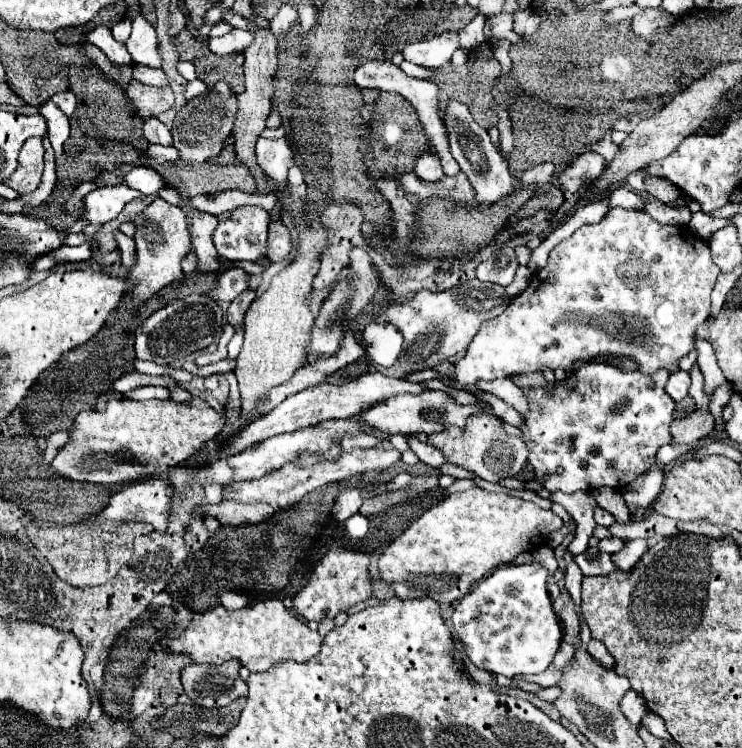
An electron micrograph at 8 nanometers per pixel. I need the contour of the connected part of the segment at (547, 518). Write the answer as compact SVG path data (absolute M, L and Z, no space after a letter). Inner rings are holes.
M483 489L453 493L429 507L383 551L379 573L399 599L429 597L439 603L453 603L473 583L489 577L493 569L511 563L513 557L531 549L531 537L535 541L547 539L559 527L563 527L563 521L533 501Z

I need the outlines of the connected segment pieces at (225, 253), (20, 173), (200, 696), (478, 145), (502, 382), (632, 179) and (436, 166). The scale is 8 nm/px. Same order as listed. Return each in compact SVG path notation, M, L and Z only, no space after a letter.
M259 205L237 207L217 225L213 243L219 257L229 261L261 263L267 251L269 213Z
M27 139L19 151L17 171L9 179L5 179L5 185L15 189L19 195L35 191L43 175L43 153L45 149L41 139Z
M235 659L223 665L187 665L181 669L181 685L187 697L201 707L223 707L247 695Z
M449 101L445 107L445 127L449 135L449 149L453 159L459 163L459 169L467 175L471 185L475 187L475 199L483 207L489 207L491 203L505 199L513 193L513 177L507 169L505 157L495 149L495 145L489 139L489 133L471 117L469 109L459 101Z
M497 379L497 381L491 381L491 383L477 383L477 387L485 393L497 395L499 399L509 403L517 411L523 411L523 413L527 411L527 401L525 401L521 389L511 379Z
M641 170L636 171L635 173L629 175L626 182L631 189L637 192L645 191L644 179L646 177L646 174L644 172L645 172L644 170Z
M425 151L415 163L415 173L423 181L439 181L443 177L443 171L441 171L441 163L439 163L437 155Z

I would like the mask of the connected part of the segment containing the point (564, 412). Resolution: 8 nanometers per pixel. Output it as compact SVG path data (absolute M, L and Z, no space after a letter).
M589 361L563 381L555 381L549 395L547 385L529 389L525 393L529 401L529 415L523 417L521 431L525 445L529 447L529 463L533 465L539 483L551 493L595 491L601 487L619 489L655 467L663 469L655 455L661 445L671 443L669 425L675 411L675 401L665 393L667 379L667 371L655 371L649 375L641 371L623 371L601 361Z

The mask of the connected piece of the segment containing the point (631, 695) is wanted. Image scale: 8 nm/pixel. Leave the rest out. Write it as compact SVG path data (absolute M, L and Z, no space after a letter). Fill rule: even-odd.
M629 689L629 691L623 695L619 707L621 707L623 715L627 717L627 721L629 721L631 725L639 725L639 723L641 723L641 717L643 717L645 711L647 711L643 697L641 697L639 693L635 693L633 689Z

